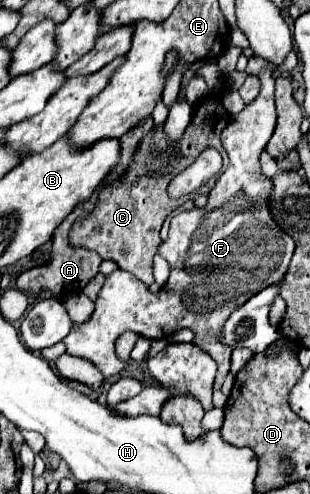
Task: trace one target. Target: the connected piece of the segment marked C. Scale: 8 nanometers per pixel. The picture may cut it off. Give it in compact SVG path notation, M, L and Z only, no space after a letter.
M207 97L195 111L191 125L187 127L183 139L179 143L171 143L165 139L165 135L159 129L153 129L139 145L139 151L135 155L135 161L129 165L127 173L119 183L113 183L109 187L101 189L99 201L95 211L85 217L83 221L75 223L71 229L71 243L73 247L87 247L97 251L103 259L113 259L119 269L129 271L145 285L153 283L153 271L151 263L157 255L157 249L161 245L161 225L171 215L171 211L185 201L193 199L195 195L181 197L179 201L171 201L167 197L167 185L171 177L187 169L203 149L217 143L219 133L223 127L227 127L227 113L221 105L219 97Z

